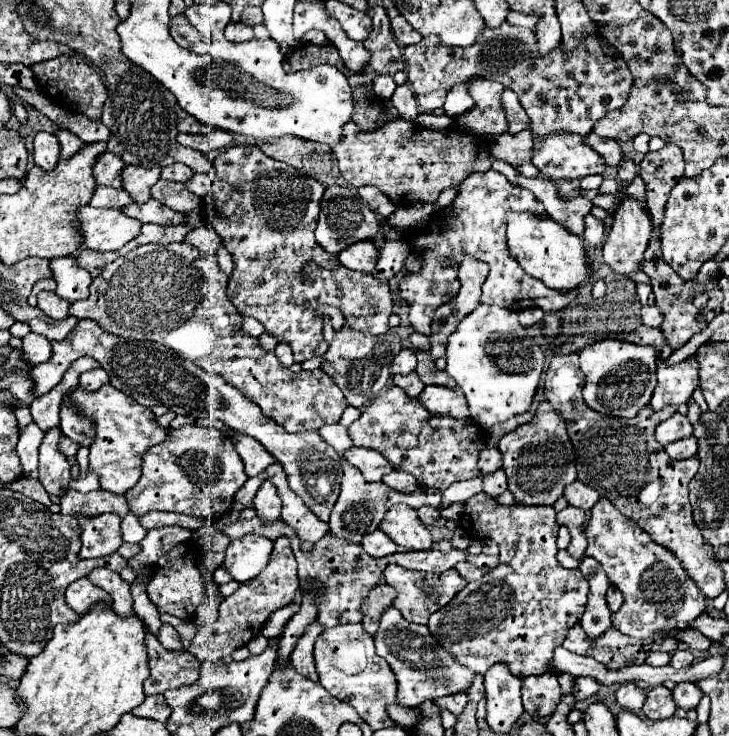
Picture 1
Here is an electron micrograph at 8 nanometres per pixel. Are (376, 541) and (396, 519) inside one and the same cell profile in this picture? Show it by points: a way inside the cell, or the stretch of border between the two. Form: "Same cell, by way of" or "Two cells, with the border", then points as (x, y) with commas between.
Two cells, with the border (379, 529), (400, 547), (400, 551)

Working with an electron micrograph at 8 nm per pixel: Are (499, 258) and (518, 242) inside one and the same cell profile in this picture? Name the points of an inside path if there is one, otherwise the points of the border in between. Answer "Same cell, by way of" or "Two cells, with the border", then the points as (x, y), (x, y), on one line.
Two cells, with the border (550, 219), (539, 218), (529, 213), (509, 212), (507, 214), (506, 237), (511, 256), (515, 258), (519, 266), (529, 276), (537, 279)

